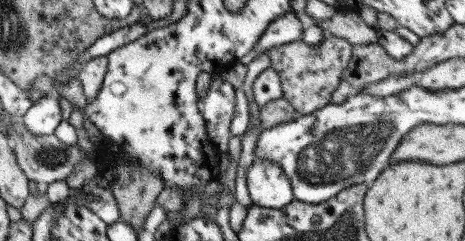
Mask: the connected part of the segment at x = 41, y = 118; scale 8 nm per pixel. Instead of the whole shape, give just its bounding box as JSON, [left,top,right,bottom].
[21,94,61,138]

